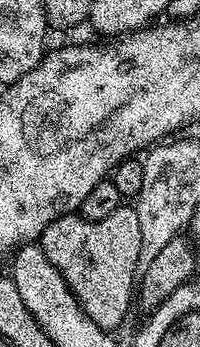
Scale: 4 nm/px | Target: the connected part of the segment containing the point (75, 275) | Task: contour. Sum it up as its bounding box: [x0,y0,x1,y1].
[37,206,141,330]

